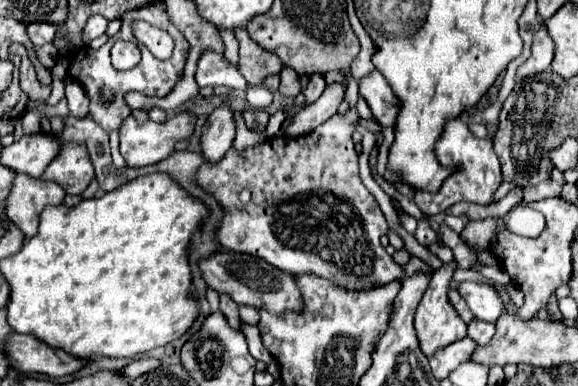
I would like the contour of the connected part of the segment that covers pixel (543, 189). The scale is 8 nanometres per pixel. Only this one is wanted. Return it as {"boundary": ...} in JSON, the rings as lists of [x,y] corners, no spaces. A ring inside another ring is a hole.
{"boundary":[[[548,179],[533,187],[523,189],[523,199],[518,204],[526,204],[528,202],[540,201],[546,198],[554,198],[560,196],[562,185],[553,179]]]}

